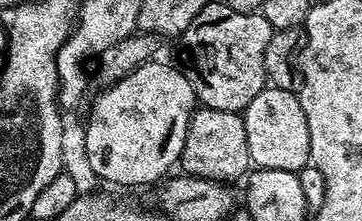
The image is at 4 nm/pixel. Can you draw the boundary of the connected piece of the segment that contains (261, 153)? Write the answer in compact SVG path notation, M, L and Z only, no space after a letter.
M270 85L263 88L253 101L241 113L245 121L245 137L249 137L249 153L252 164L259 169L285 169L298 173L302 167L311 163L309 149L309 121L305 121L305 109L301 109L298 94L285 89L277 89Z

